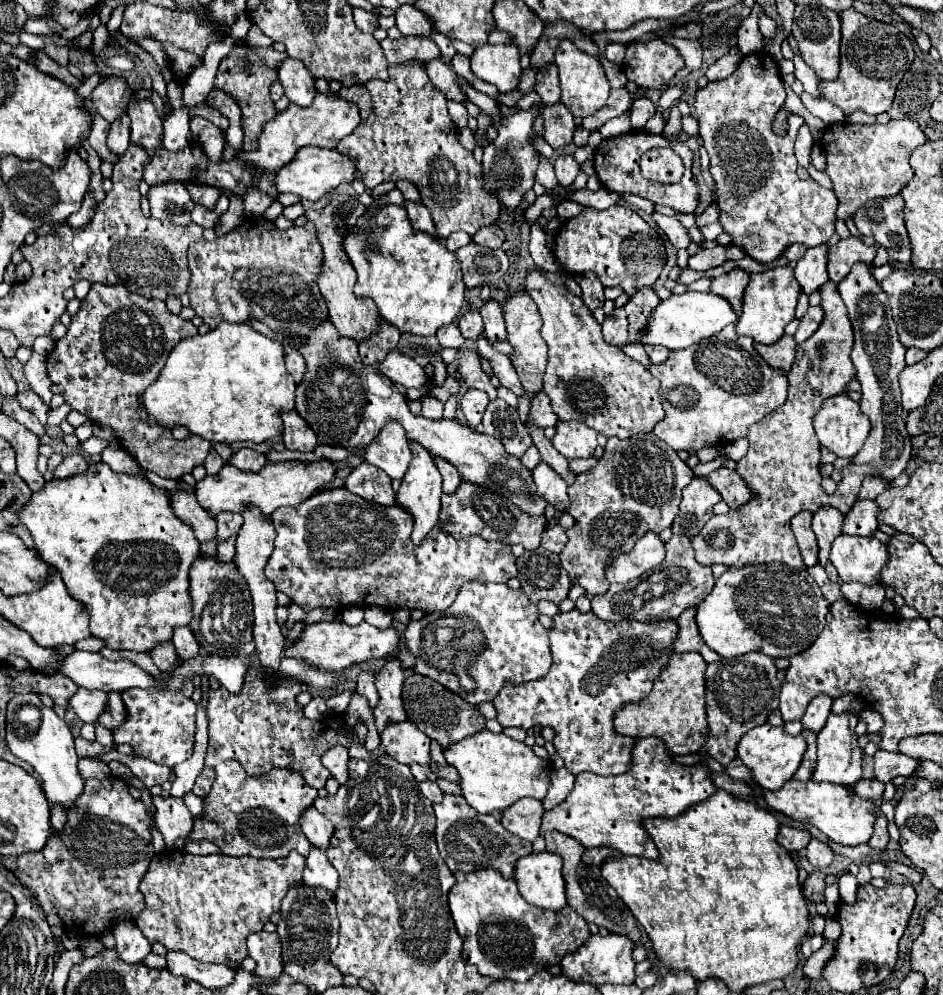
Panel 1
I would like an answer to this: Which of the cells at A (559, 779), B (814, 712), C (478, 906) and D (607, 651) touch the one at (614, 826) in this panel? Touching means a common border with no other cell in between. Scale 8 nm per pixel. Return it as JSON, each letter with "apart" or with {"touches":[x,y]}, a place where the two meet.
{"A":{"touches":[565,798]},"B":"apart","C":"apart","D":{"touches":[613,775]}}

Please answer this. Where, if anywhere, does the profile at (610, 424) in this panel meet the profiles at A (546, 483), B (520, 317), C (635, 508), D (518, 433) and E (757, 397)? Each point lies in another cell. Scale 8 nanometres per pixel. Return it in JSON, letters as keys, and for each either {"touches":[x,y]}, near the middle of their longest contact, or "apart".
{"A":"apart","B":{"touches":[540,334]},"C":{"touches":[631,436]},"D":"apart","E":{"touches":[659,398]}}

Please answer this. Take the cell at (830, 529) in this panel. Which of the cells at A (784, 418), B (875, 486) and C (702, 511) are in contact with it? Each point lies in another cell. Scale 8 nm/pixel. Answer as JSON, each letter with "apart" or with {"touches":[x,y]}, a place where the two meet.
{"A":{"touches":[830,506]},"B":"apart","C":"apart"}

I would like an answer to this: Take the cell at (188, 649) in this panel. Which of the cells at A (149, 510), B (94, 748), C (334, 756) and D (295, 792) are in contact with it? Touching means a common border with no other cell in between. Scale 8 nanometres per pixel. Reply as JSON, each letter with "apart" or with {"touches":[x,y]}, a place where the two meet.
{"A":{"touches":[175,628]},"B":"apart","C":"apart","D":"apart"}

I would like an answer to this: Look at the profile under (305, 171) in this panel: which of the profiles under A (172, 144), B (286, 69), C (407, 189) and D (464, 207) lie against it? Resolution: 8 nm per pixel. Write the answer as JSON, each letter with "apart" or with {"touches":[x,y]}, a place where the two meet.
{"A":"apart","B":"apart","C":"apart","D":{"touches":[348,156]}}

